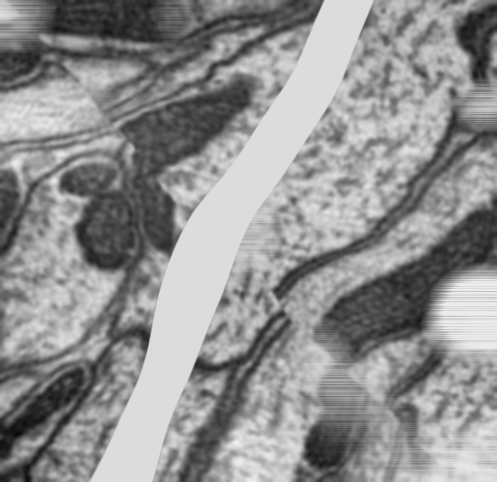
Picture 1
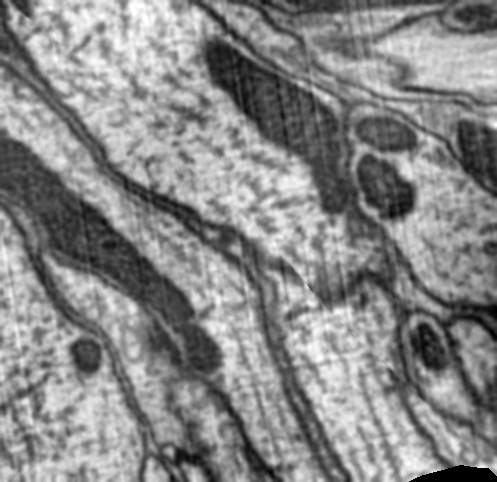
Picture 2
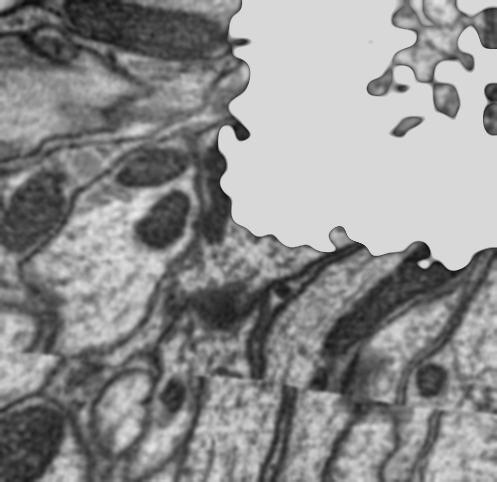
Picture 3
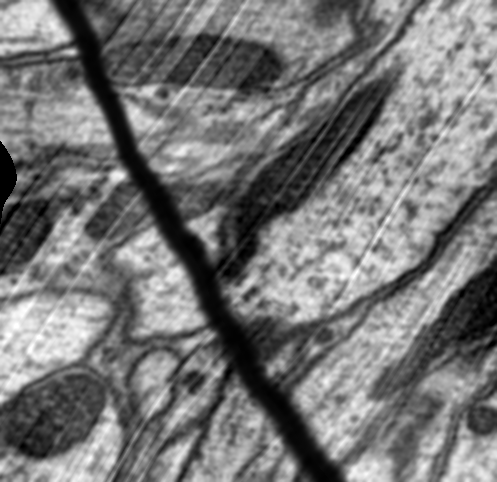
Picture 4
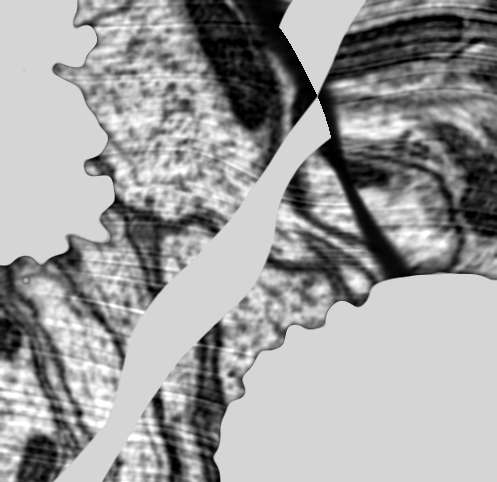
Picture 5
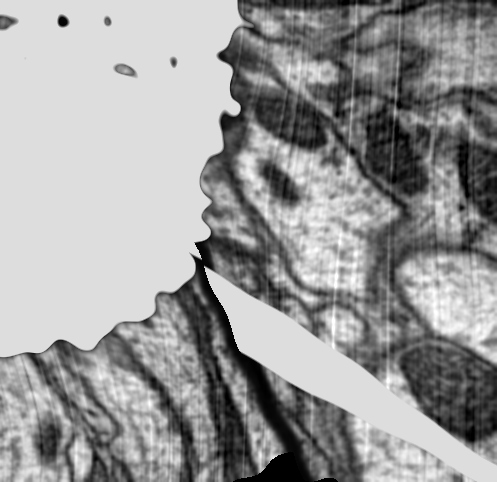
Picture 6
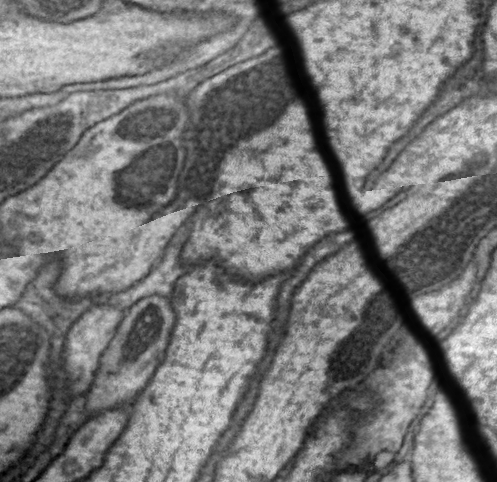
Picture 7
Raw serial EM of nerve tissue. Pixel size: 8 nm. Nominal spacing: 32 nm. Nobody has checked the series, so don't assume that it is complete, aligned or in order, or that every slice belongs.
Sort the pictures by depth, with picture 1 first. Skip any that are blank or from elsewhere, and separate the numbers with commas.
1, 7, 2, 3, 4, 6, 5

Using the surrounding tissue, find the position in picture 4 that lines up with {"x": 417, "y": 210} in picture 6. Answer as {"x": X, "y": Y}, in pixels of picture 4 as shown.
{"x": 101, "y": 252}

